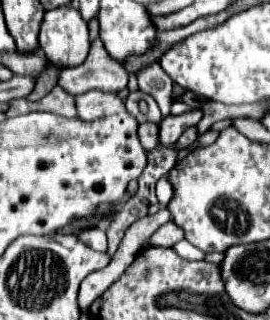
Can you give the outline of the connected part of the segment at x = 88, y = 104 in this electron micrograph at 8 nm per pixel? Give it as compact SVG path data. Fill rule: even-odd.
M87 91L85 95L77 95L75 107L77 115L85 121L125 111L125 103L115 93L103 93L103 91Z

